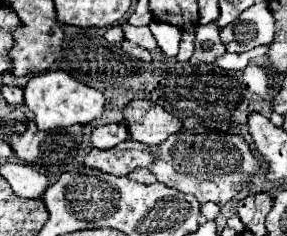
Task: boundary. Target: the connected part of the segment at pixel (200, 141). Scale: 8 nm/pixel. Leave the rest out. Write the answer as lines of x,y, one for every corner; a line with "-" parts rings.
181,130
163,144
145,146
135,140
125,140
109,150
91,150
83,162
87,168
97,168
101,172
113,176
127,176
135,168
145,168
157,176
169,188
175,188
185,194
193,194
199,204
215,202
225,204
231,202
239,190
245,186
247,178
257,174
259,162
251,154
249,144
235,134
221,134
221,132
199,132
191,134

